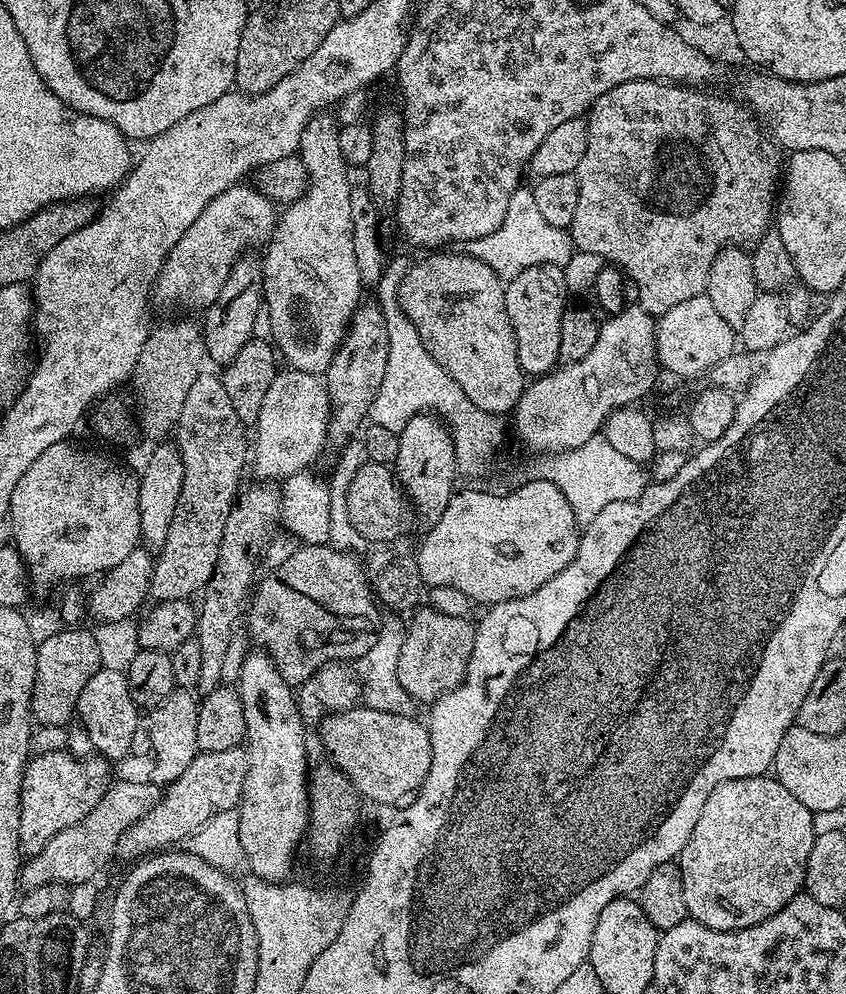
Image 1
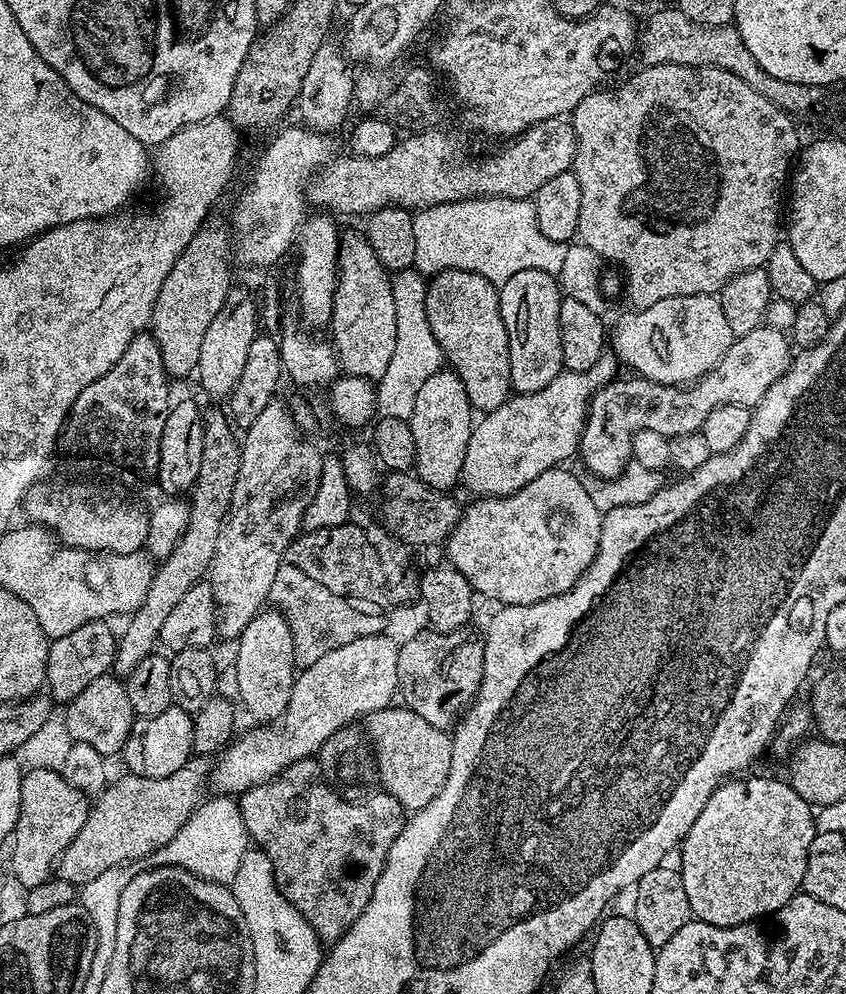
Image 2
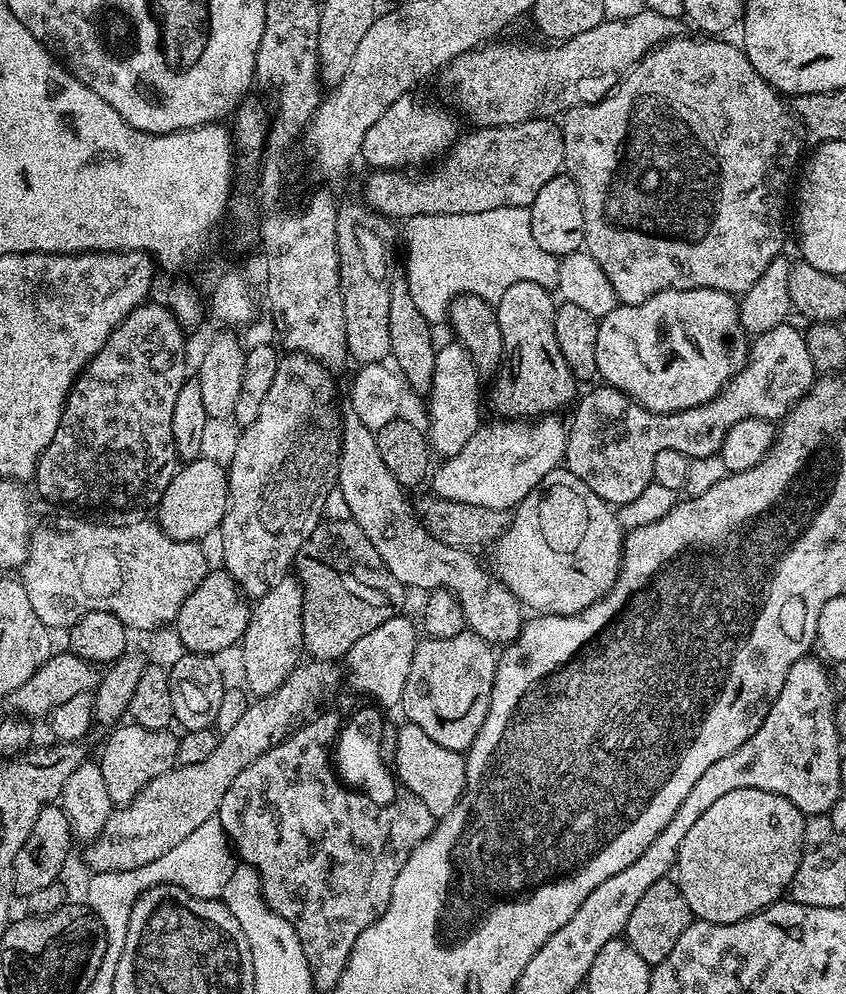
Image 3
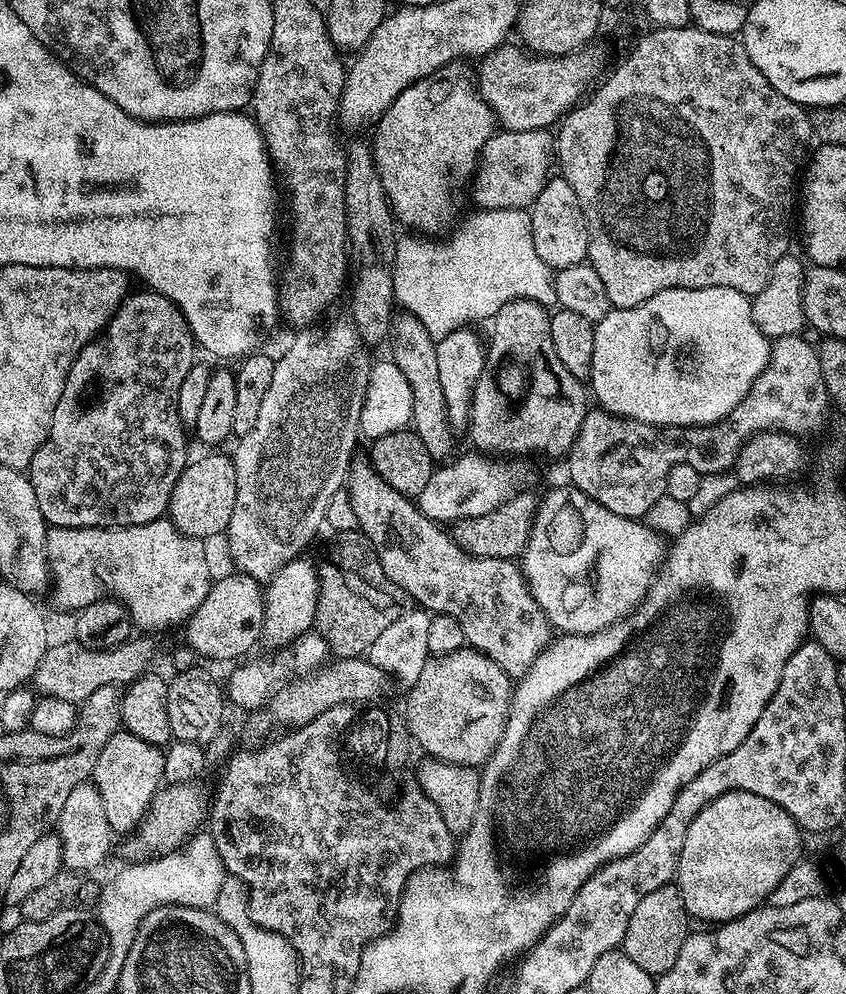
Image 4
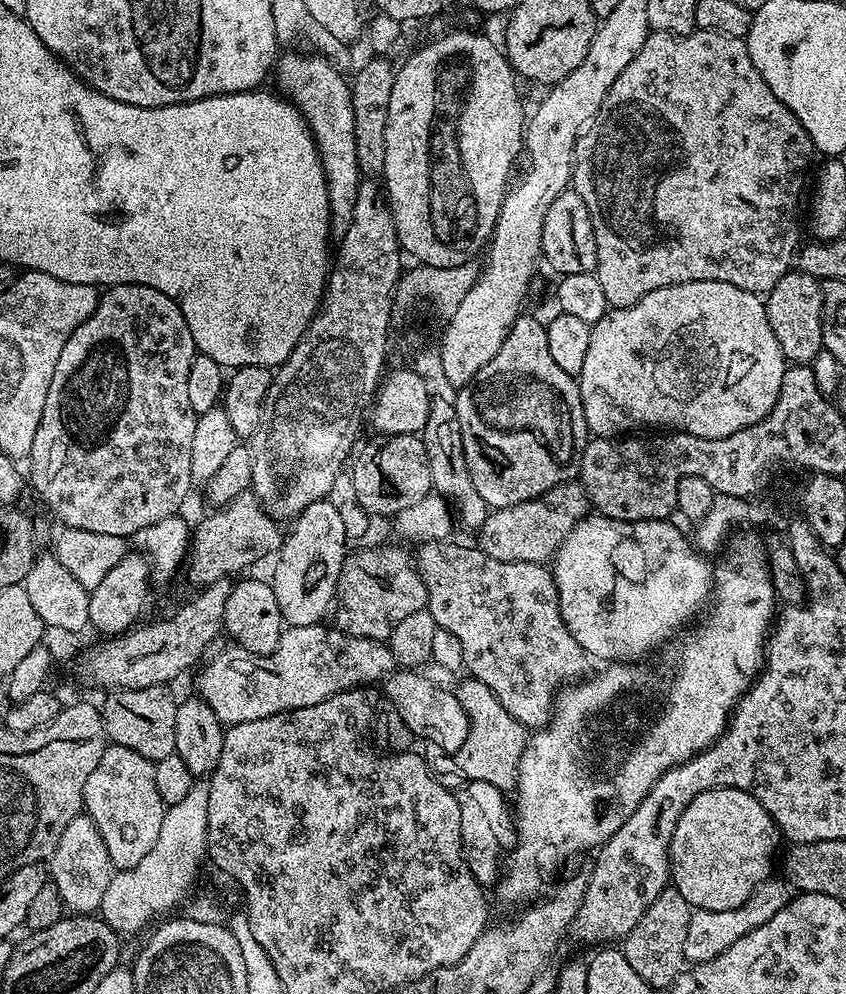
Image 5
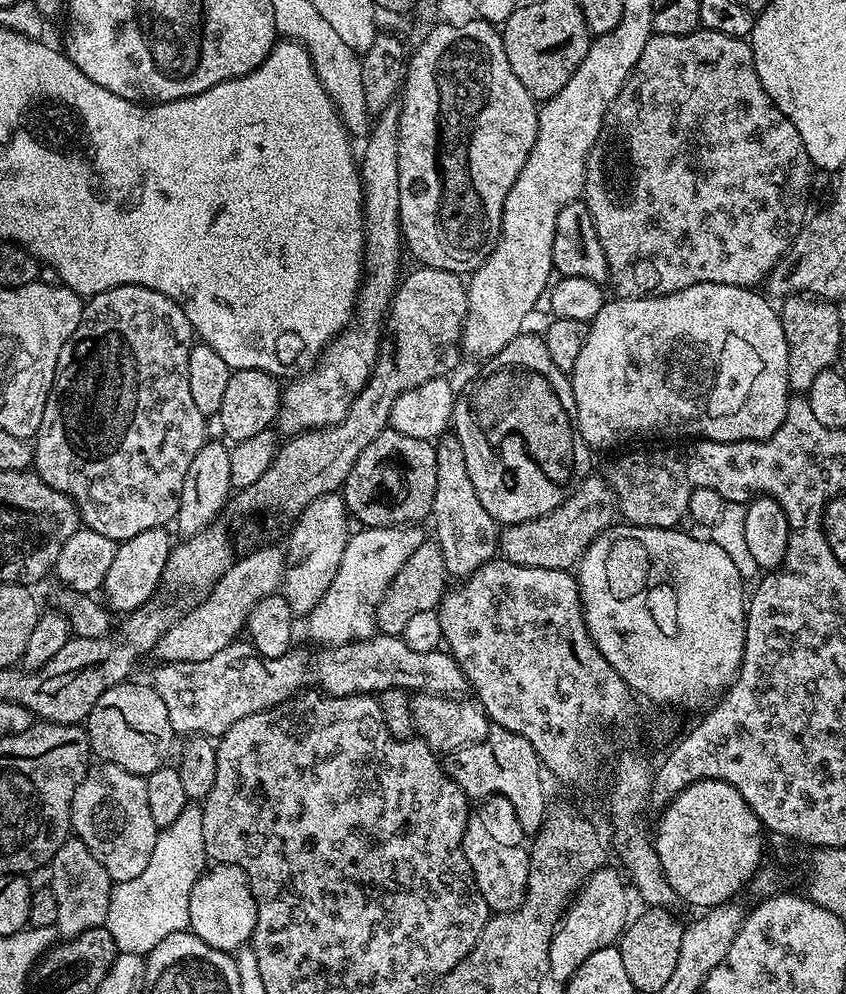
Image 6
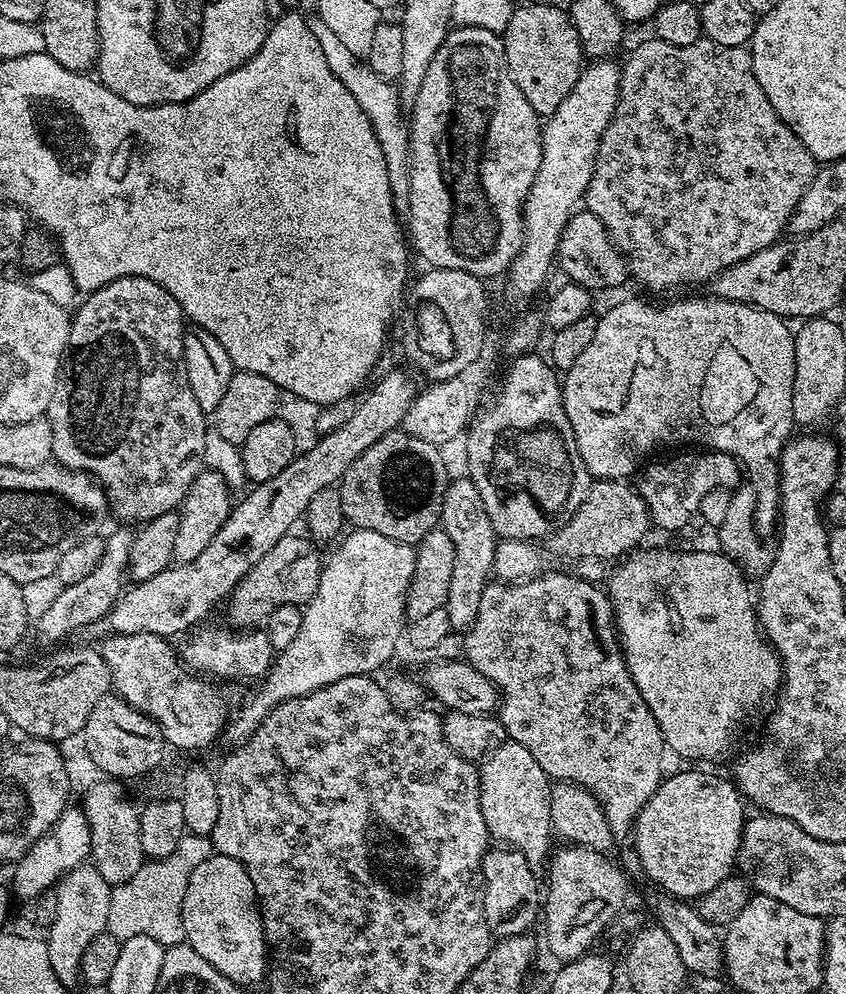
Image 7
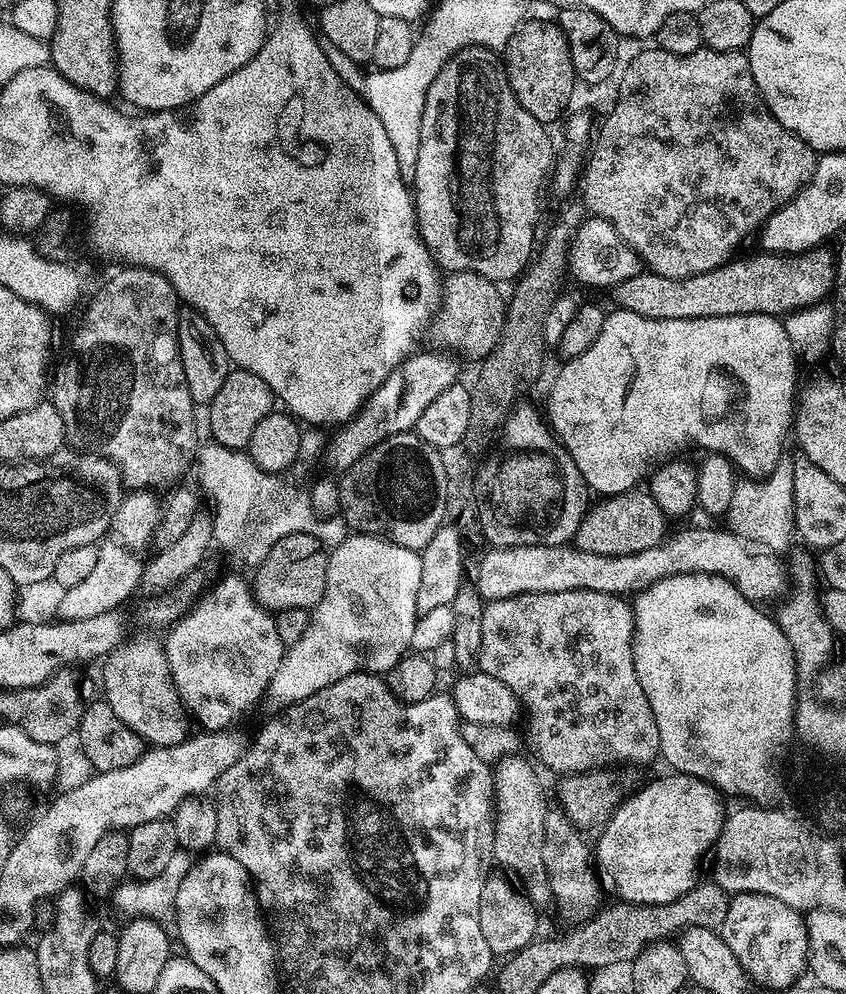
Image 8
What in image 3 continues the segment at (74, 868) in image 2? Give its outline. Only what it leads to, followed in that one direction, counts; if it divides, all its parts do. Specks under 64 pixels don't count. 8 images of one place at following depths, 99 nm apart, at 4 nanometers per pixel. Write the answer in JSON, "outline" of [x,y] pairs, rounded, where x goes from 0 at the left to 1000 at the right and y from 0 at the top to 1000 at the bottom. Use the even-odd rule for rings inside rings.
{"outline":[[[372,662],[365,663],[363,666],[351,668],[349,674],[338,682],[338,686],[333,686],[333,690],[329,690],[329,694],[324,694],[324,698],[299,703],[286,722],[278,727],[277,732],[262,740],[255,749],[253,759],[248,759],[248,763],[241,764],[240,767],[213,769],[201,774],[196,779],[177,786],[151,809],[134,816],[132,822],[125,827],[118,840],[100,852],[104,854],[99,857],[99,865],[105,869],[105,874],[109,877],[163,875],[163,871],[173,871],[173,867],[182,867],[186,863],[191,863],[191,859],[206,855],[206,851],[210,851],[210,847],[216,847],[232,832],[239,831],[239,827],[252,824],[260,816],[260,808],[267,795],[272,795],[272,787],[277,787],[277,783],[281,783],[281,779],[286,779],[286,775],[291,775],[291,771],[296,771],[296,767],[300,767],[310,759],[314,759],[325,748],[330,748],[337,740],[342,739],[346,735],[348,729],[356,723],[353,720],[372,704],[385,703],[401,690],[402,676],[404,680],[404,672],[401,667]]]}

